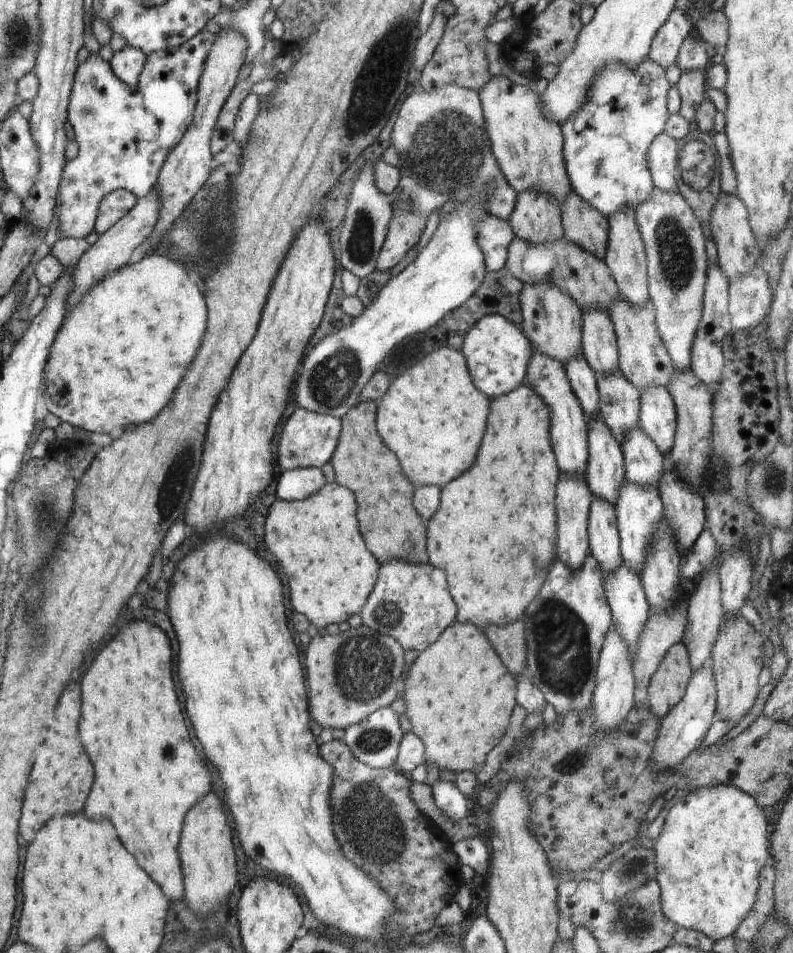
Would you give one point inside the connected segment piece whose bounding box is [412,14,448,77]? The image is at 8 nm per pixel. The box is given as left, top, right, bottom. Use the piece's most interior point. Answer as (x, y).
(426, 47)

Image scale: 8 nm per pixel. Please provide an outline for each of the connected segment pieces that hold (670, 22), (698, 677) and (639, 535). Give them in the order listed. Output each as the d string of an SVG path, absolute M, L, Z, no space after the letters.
M676 8L662 28L656 32L648 57L653 59L662 70L667 70L669 66L677 63L680 48L693 31L694 24L684 12Z
M708 666L693 672L682 700L670 708L670 712L661 720L654 746L654 766L658 770L668 770L672 766L682 765L700 746L700 740L706 736L706 730L712 724L716 712L716 690L714 678Z
M628 478L622 485L621 492L616 502L617 526L621 536L621 554L625 566L634 574L642 576L644 564L646 564L646 552L652 542L652 536L656 532L658 522L662 520L662 502L658 488L650 486L638 486L629 482Z

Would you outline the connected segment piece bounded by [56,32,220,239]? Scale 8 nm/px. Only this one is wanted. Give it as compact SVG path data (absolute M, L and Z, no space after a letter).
M201 32L180 48L173 48L149 54L149 59L146 63L143 75L137 85L124 83L121 78L118 78L118 75L113 71L113 66L109 62L106 62L106 59L103 59L100 54L90 54L89 59L80 65L69 112L69 120L74 126L75 136L79 142L79 155L74 160L69 161L69 164L66 165L65 176L62 179L61 193L59 194L59 203L56 212L56 216L59 217L61 239L86 239L92 232L94 232L94 230L96 231L98 216L101 213L101 204L108 194L120 189L128 189L135 192L141 199L148 197L150 193L153 193L154 190L156 190L159 186L161 170L168 162L170 153L180 145L185 134L188 133L190 125L194 122L200 96L201 80L204 78L205 68L208 67L209 58L212 57L212 52L214 48L216 48L218 37L220 37L220 34L217 34L216 32Z

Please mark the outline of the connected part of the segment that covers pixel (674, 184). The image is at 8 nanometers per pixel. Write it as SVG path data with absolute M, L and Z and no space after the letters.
M666 134L656 136L646 154L646 164L655 184L655 189L666 192L679 192L678 160L679 147L676 141Z

